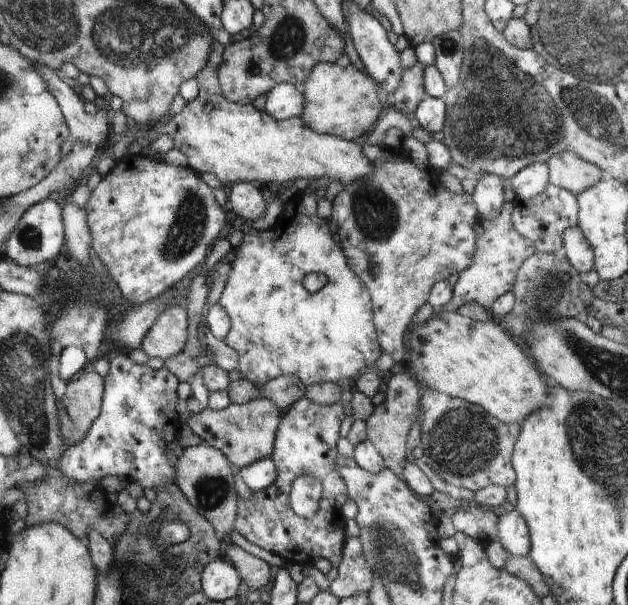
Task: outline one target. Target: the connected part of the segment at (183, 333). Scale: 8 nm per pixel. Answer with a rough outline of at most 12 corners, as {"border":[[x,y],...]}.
{"border":[[171,305],[140,348],[167,360],[187,339],[184,307]]}

